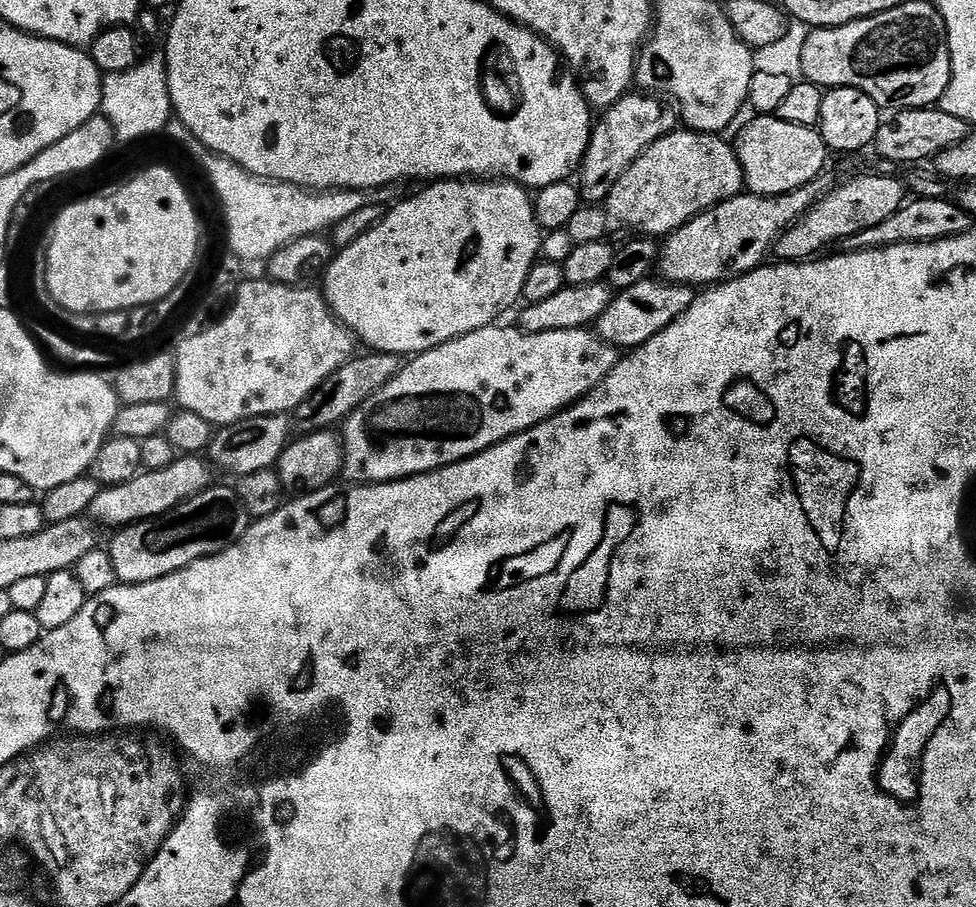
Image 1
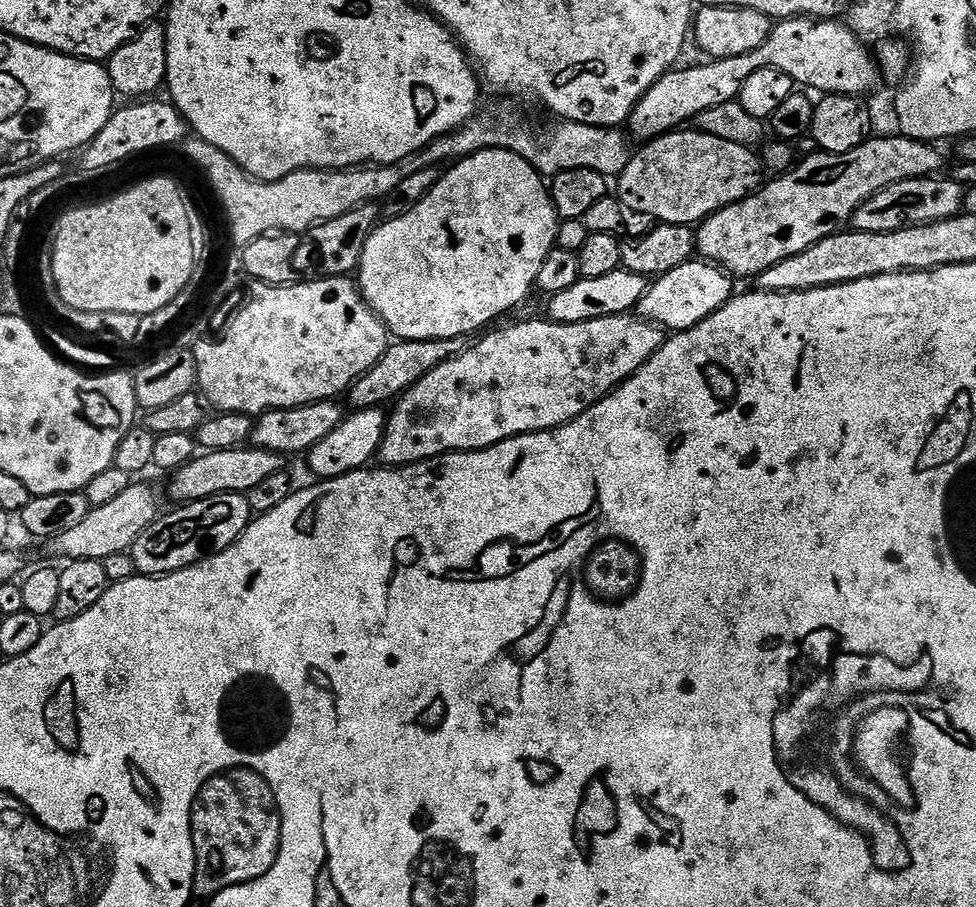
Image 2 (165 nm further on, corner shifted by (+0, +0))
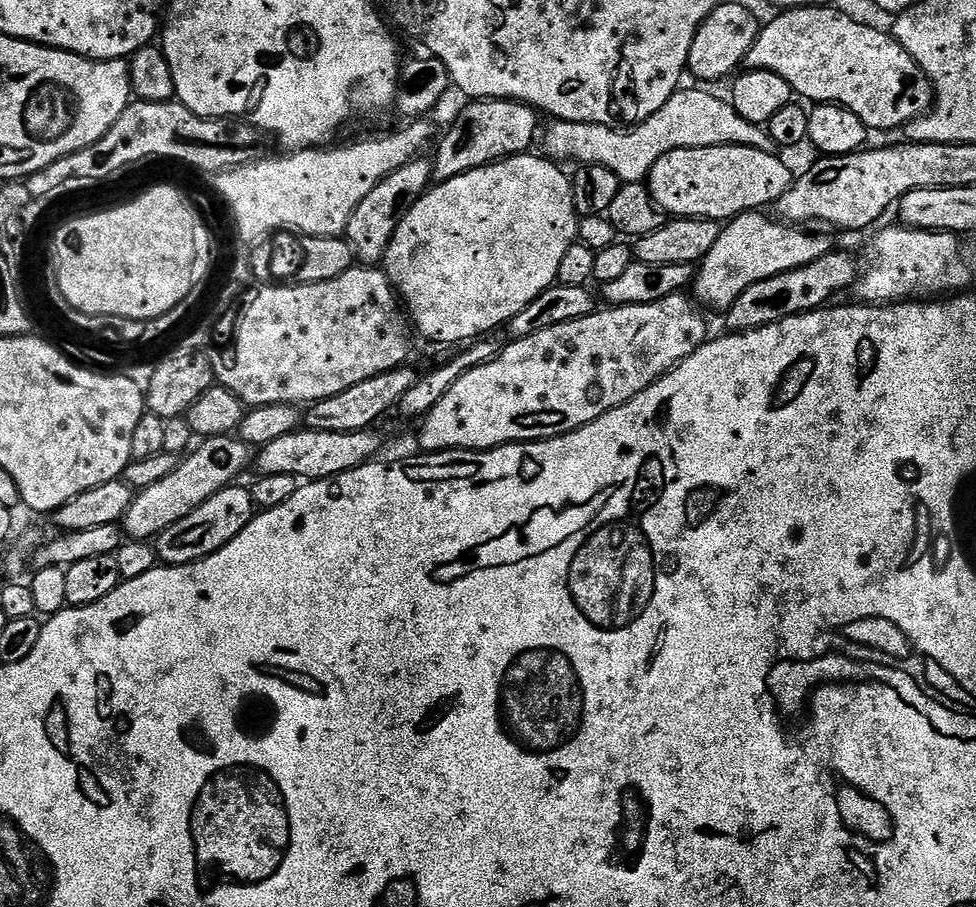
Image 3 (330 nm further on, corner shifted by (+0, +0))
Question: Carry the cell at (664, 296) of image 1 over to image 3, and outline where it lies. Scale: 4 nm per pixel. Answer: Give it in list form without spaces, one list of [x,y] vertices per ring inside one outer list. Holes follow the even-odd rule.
[[[760,210],[743,212],[740,216],[733,216],[721,227],[718,242],[710,246],[710,254],[706,254],[700,261],[696,278],[690,285],[691,295],[697,305],[705,309],[717,308],[720,314],[727,313],[738,294],[754,286],[754,282],[774,278],[774,274],[798,270],[810,262],[818,262],[818,258],[833,251],[831,238],[824,232],[815,232],[812,229],[815,227],[781,222],[776,218],[767,220],[764,215]]]

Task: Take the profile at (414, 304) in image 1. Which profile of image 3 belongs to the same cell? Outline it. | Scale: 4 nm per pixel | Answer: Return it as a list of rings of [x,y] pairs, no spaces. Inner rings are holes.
[[[521,154],[510,156],[506,160],[498,160],[494,164],[488,164],[478,170],[470,170],[458,178],[450,178],[444,184],[436,184],[429,187],[428,191],[418,203],[402,218],[402,222],[396,225],[394,238],[386,250],[382,261],[382,271],[388,275],[388,281],[396,290],[396,295],[402,301],[415,331],[420,332],[428,340],[436,344],[460,344],[475,341],[477,338],[487,337],[495,328],[503,329],[515,316],[522,314],[538,294],[542,294],[547,288],[557,283],[558,265],[566,250],[570,250],[572,244],[577,243],[580,230],[580,216],[574,206],[574,190],[569,173],[563,172],[559,163],[553,162],[543,155]]]

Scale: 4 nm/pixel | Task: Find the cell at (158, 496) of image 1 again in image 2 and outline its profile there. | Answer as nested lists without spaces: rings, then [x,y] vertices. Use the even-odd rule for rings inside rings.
[[[245,446],[234,450],[218,450],[197,454],[189,464],[171,473],[168,492],[180,504],[193,504],[196,500],[210,498],[227,492],[246,494],[266,477],[285,467],[285,457],[270,450]]]

